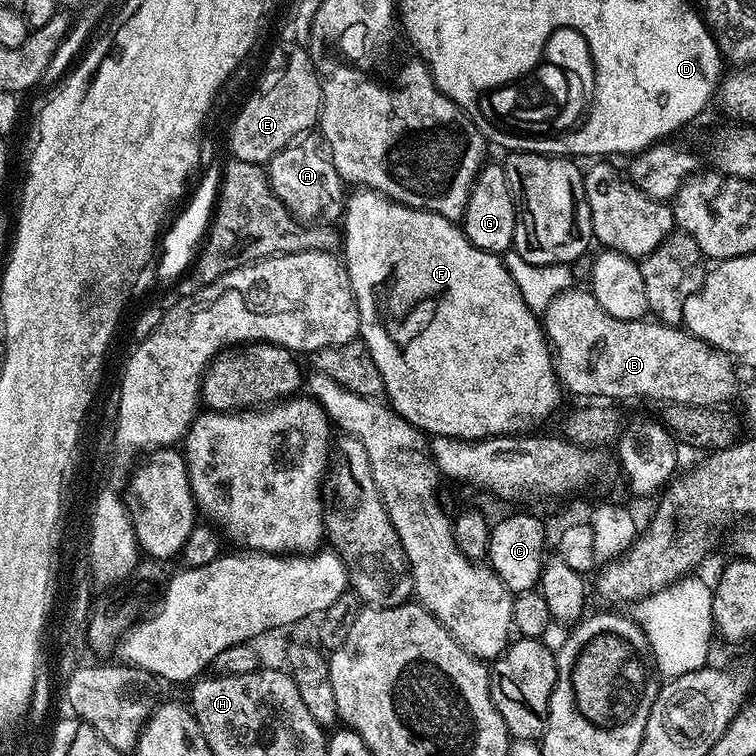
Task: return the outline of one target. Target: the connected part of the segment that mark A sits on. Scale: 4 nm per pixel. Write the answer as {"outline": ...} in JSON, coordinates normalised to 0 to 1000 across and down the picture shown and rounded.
{"outline":[[[414,172],[380,190],[354,213],[352,226],[360,254],[380,272],[393,292],[444,294],[454,287],[458,245],[442,220],[437,193],[422,173]]]}

